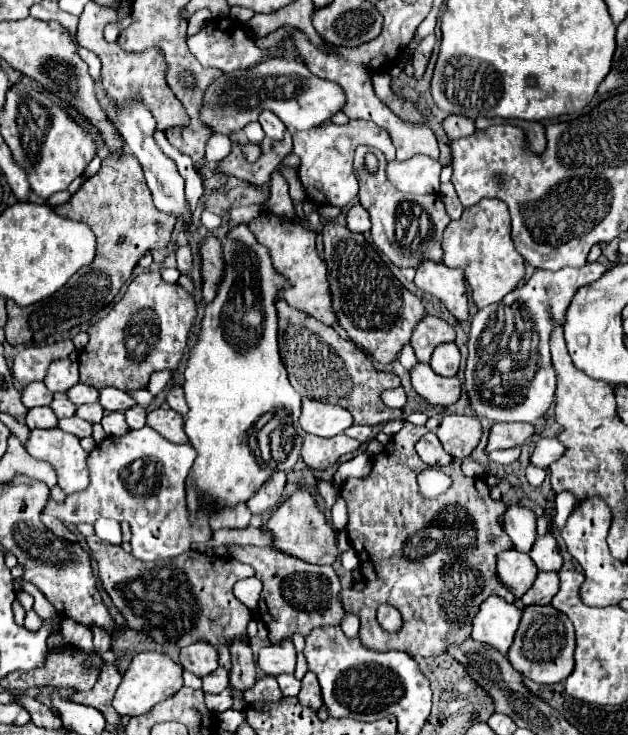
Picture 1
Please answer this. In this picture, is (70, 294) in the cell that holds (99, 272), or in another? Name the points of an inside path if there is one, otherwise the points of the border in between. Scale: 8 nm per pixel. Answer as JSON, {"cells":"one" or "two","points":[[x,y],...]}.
{"cells":"one","points":[[84,286]]}

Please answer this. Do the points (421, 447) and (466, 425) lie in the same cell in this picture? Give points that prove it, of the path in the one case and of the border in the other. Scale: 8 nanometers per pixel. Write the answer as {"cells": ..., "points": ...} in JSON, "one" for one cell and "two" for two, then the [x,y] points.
{"cells":"two","points":[[435,432],[444,450],[452,456],[453,460]]}

